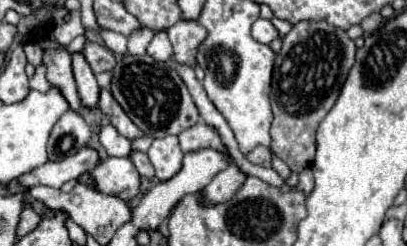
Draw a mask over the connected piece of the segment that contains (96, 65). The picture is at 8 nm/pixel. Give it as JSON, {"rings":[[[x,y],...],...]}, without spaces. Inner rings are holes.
{"rings":[[[86,43],[84,49],[82,49],[82,55],[84,55],[84,59],[88,61],[88,65],[94,73],[112,71],[114,65],[116,65],[114,53],[108,47],[102,47],[98,43]]]}

